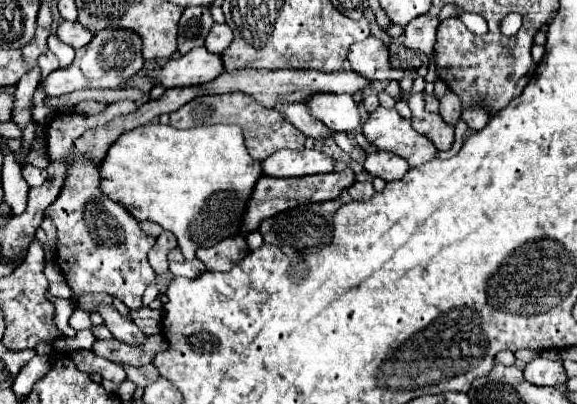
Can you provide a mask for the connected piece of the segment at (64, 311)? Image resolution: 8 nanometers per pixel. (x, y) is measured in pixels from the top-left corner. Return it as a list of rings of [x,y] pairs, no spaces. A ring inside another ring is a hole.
[[[48,294],[48,300],[53,301],[55,306],[54,323],[60,329],[65,337],[74,337],[76,331],[69,326],[69,318],[74,311],[70,300],[63,299]]]

